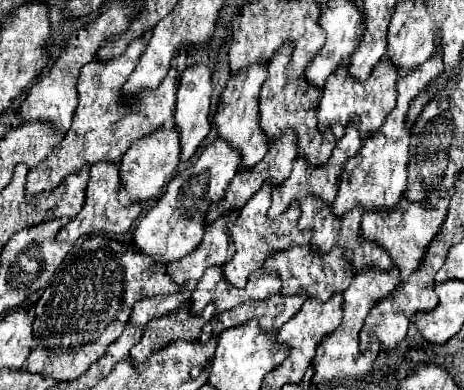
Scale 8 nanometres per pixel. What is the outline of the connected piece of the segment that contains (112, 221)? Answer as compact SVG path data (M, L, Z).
M95 163L91 167L91 181L87 187L87 197L81 213L59 231L59 241L75 241L83 235L121 235L131 229L135 219L139 217L143 205L131 203L129 207L121 207L117 199L117 191L121 189L119 163Z

